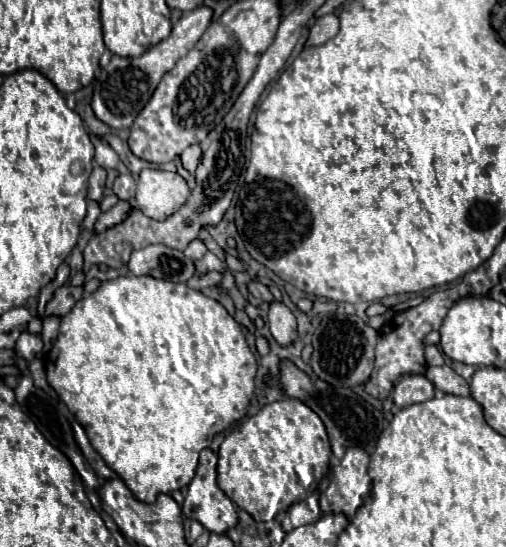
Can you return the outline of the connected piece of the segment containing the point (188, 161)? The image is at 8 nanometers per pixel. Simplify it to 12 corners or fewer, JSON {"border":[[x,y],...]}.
{"border":[[199,144],[181,152],[181,162],[191,174],[201,160]]}

